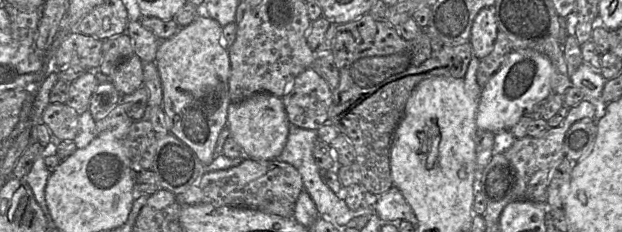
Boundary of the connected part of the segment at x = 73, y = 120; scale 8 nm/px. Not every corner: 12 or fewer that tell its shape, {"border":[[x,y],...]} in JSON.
{"border":[[50,103],[42,121],[56,142],[74,141],[79,115]]}

